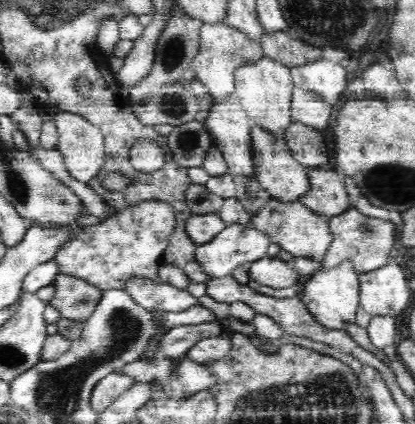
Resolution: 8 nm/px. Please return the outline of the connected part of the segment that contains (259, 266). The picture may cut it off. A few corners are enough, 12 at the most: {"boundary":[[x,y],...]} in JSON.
{"boundary":[[269,256],[251,262],[250,279],[273,289],[301,278],[294,260]]}

